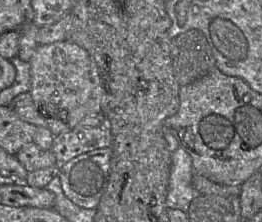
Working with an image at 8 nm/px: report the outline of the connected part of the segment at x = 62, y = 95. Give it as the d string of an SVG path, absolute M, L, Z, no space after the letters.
M67 40L38 45L28 63L30 65L30 89L28 92L43 119L41 126L48 128L53 136L71 129L85 117L101 112L103 98L101 74L89 54L80 46Z

